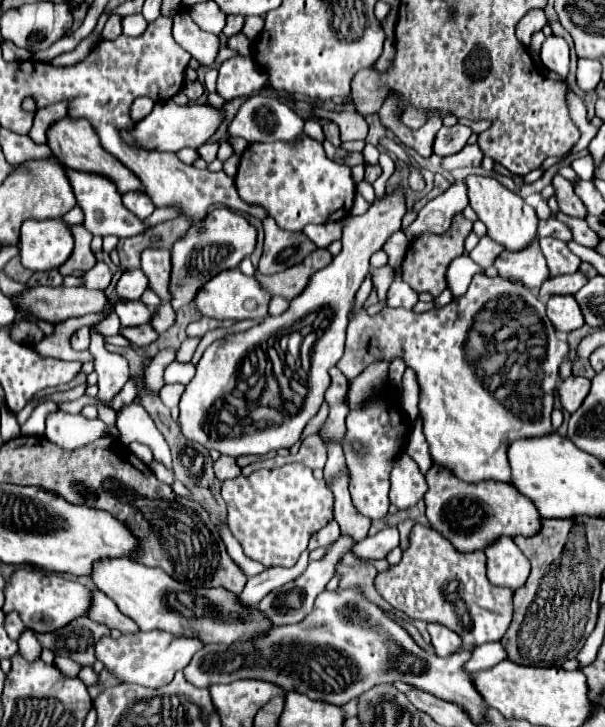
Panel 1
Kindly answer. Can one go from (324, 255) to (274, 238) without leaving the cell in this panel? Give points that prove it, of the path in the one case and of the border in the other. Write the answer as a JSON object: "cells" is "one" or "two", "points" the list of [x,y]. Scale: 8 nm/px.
{"cells":"two","points":[[257,273],[263,275],[282,273],[289,267],[294,267],[296,264],[304,261],[306,256],[311,255],[318,248]]}

